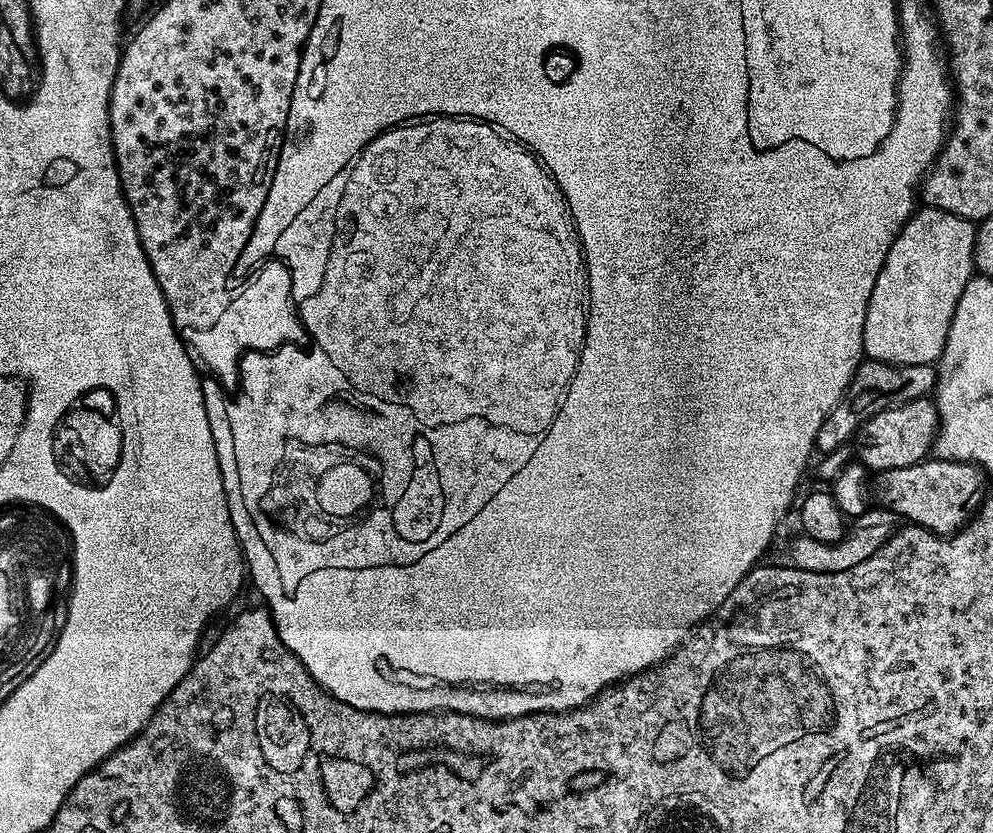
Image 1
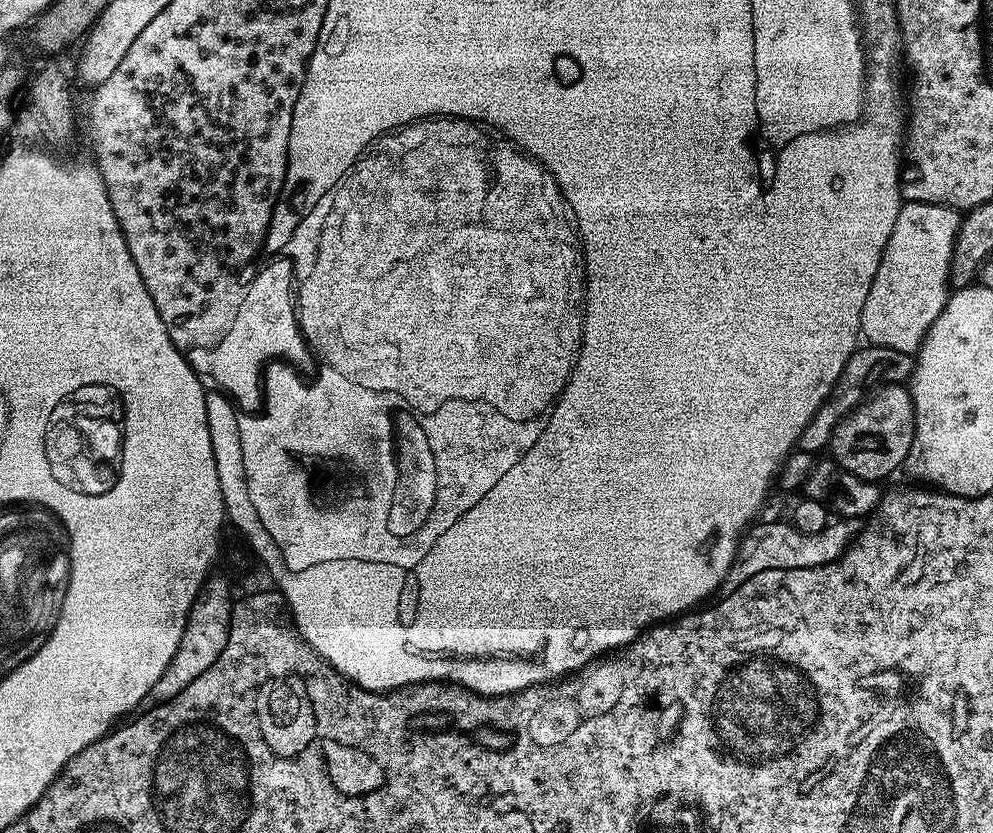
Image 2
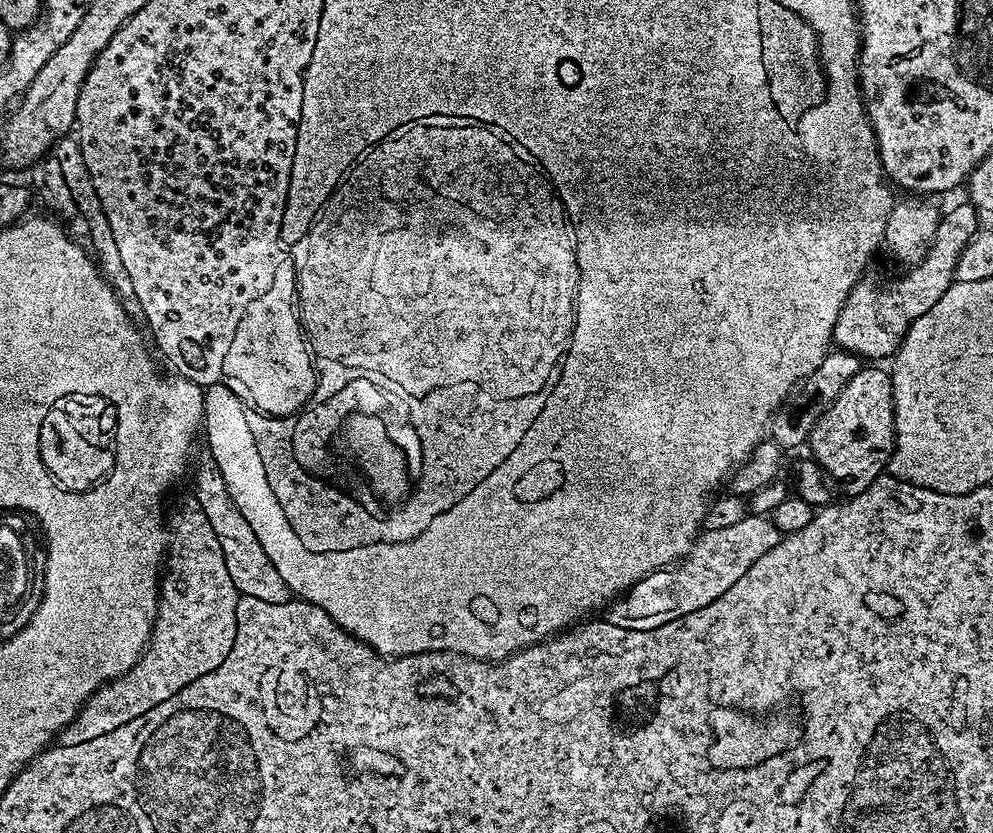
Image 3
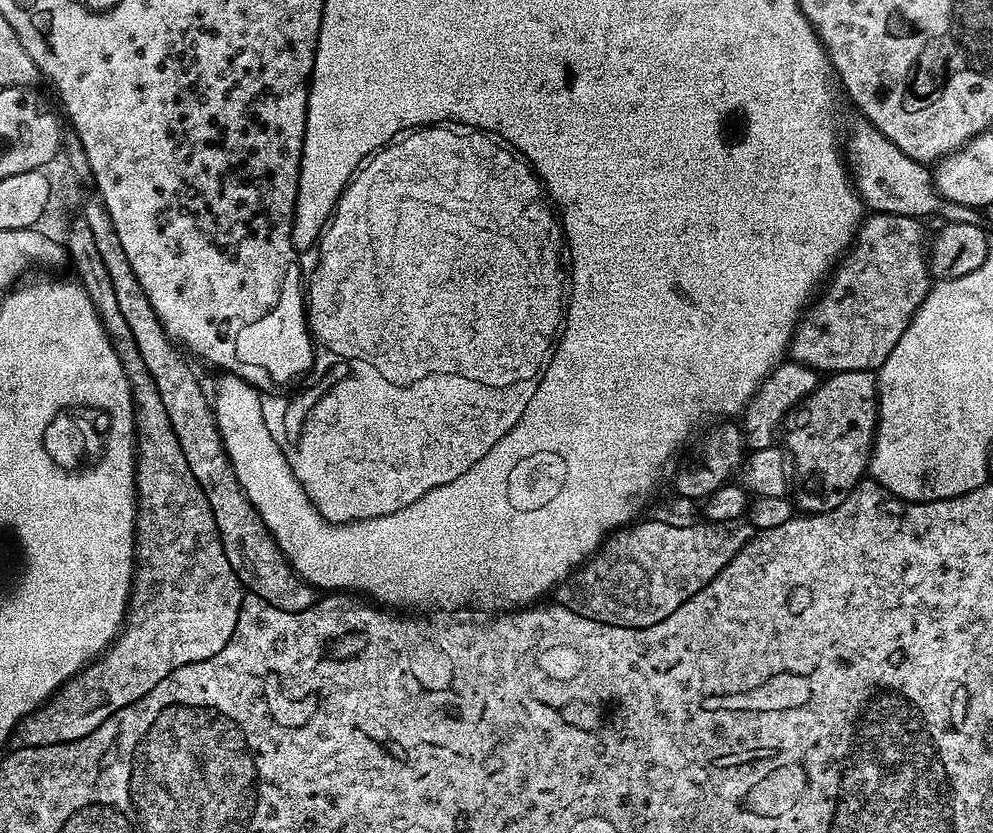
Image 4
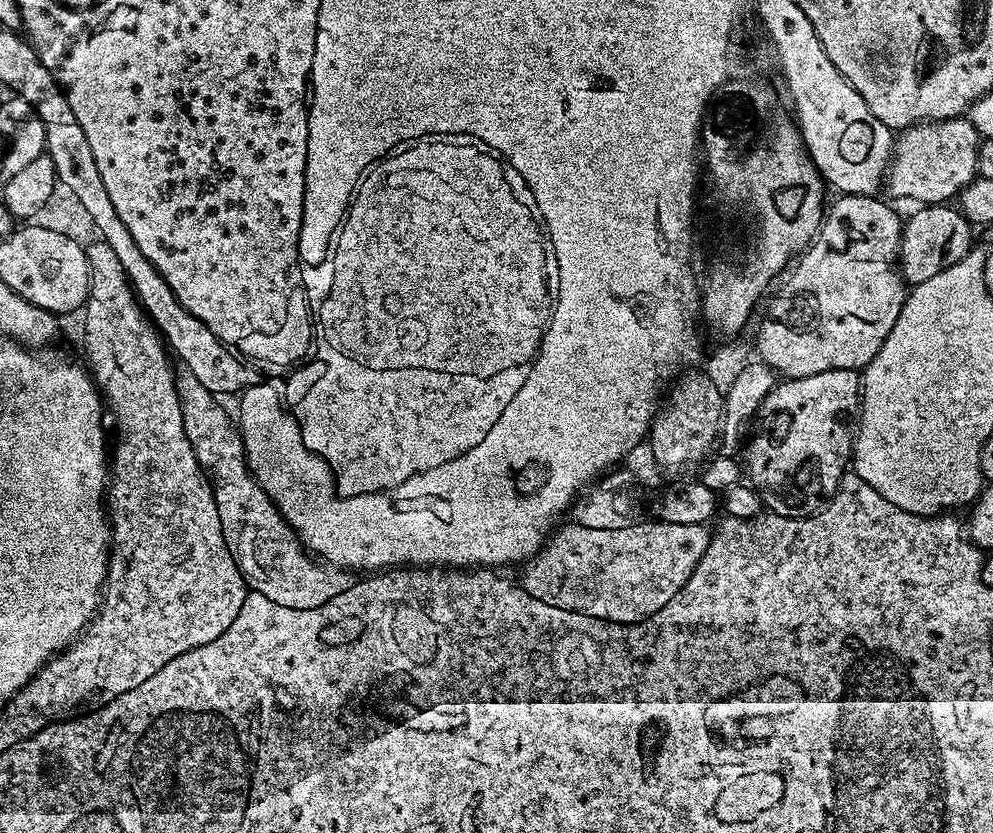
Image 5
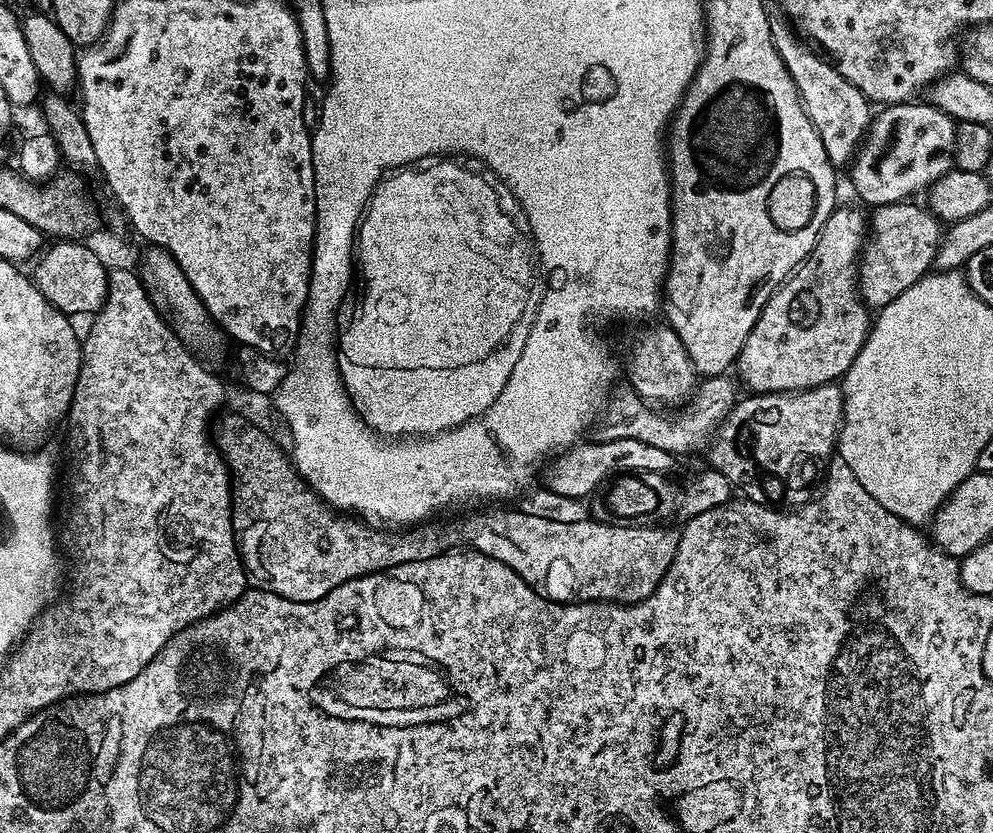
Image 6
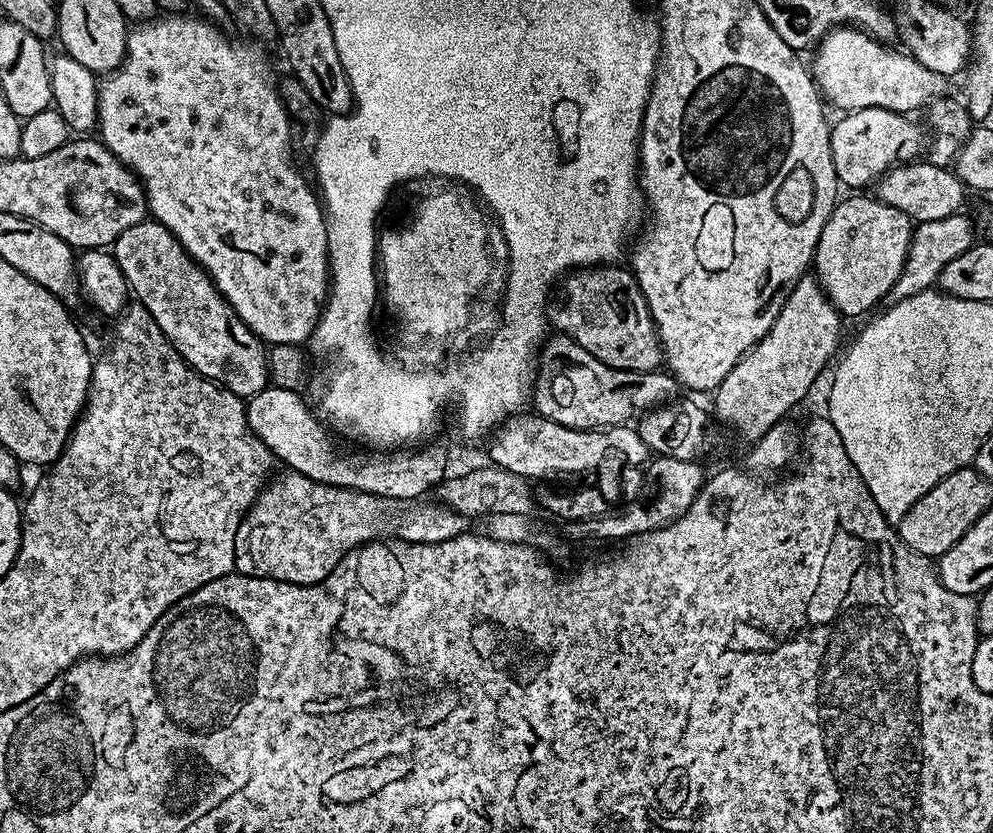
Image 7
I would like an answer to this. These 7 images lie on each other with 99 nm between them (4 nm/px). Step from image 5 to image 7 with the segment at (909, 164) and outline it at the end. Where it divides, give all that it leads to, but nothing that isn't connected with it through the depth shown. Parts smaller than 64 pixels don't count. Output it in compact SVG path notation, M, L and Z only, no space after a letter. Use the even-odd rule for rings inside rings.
M860 108L857 112L849 112L841 115L841 120L831 125L830 134L830 154L834 162L836 179L841 185L844 184L848 190L864 190L869 186L875 185L880 177L893 167L897 161L912 162L917 159L920 147L924 144L924 136L920 133L918 125L912 121L905 113L891 112L885 108Z

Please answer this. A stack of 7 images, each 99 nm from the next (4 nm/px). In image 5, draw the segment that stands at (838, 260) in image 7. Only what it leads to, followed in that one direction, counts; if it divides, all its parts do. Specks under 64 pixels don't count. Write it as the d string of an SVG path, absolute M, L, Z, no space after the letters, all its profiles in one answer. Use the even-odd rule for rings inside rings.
M930 204L915 209L912 217L905 219L900 233L900 254L898 267L905 285L915 286L934 278L944 267L962 262L966 254L974 247L972 241L973 225L968 223L959 207L948 204Z

